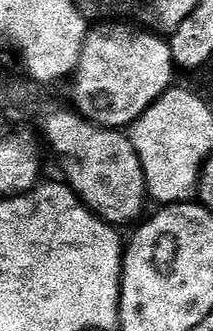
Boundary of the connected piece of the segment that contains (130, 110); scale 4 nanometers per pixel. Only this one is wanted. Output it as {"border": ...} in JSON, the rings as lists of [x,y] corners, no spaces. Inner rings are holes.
{"border":[[[99,23],[88,32],[83,43],[81,59],[73,74],[71,97],[75,112],[80,113],[94,125],[105,125],[109,129],[122,130],[135,124],[148,107],[156,101],[162,93],[172,88],[171,81],[177,74],[177,66],[171,58],[171,46],[158,33],[152,33],[142,27],[130,23]]]}

